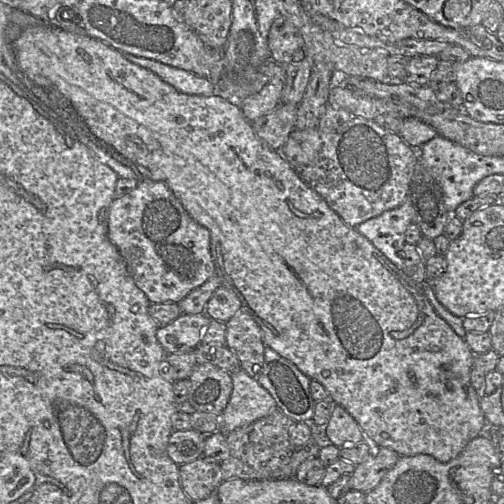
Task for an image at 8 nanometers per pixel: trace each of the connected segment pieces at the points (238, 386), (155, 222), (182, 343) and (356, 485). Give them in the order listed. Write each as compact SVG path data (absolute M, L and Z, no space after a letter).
M243 369L235 371L231 377L233 389L230 400L220 415L220 431L229 433L278 409L269 392Z
M139 181L136 188L128 194L115 198L109 212L108 238L119 250L135 285L144 292L151 304L179 303L192 290L215 275L209 230L187 213L164 182Z
M181 314L156 331L159 344L167 354L187 353L202 343L210 318L205 314Z
M377 447L356 465L351 474L351 489L367 493L374 489L401 456L386 447Z

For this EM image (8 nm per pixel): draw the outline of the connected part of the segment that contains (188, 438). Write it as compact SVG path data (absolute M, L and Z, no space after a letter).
M194 429L174 430L168 440L168 456L177 465L183 465L202 457L206 436Z

